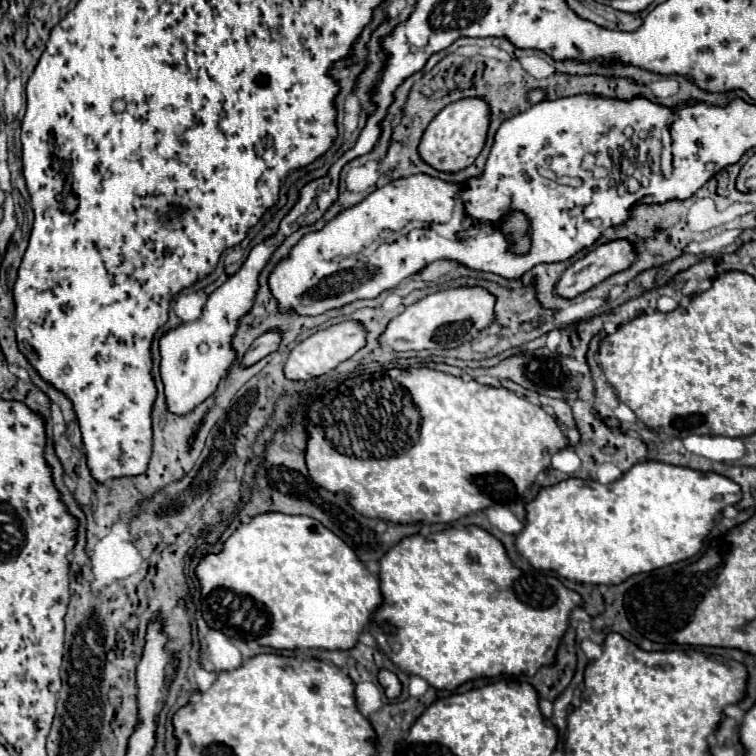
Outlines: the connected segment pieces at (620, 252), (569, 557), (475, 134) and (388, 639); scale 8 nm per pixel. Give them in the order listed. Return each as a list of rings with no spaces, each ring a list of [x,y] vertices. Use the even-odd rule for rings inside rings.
[[[616,240],[602,244],[596,250],[588,252],[578,262],[574,262],[562,274],[560,282],[556,282],[556,294],[566,300],[572,300],[588,292],[608,276],[626,270],[632,262],[634,262],[634,252],[630,242]]]
[[[640,462],[620,480],[606,486],[596,480],[568,478],[556,486],[542,488],[536,500],[526,506],[526,526],[516,536],[516,548],[534,568],[554,570],[562,578],[574,582],[614,586],[626,582],[630,576],[696,556],[722,510],[736,504],[740,498],[740,486],[722,474],[698,472],[664,462]]]
[[[464,98],[454,104],[448,104],[424,130],[418,146],[420,158],[424,158],[424,162],[428,162],[440,172],[456,172],[468,168],[486,142],[488,118],[488,106],[480,98]]]
[[[466,526],[464,530],[446,528],[442,532],[436,532],[434,536],[432,534],[430,536],[420,536],[418,534],[418,536],[404,538],[400,544],[396,544],[392,550],[388,550],[388,554],[380,560],[380,586],[382,586],[382,594],[384,594],[384,604],[374,612],[374,616],[368,624],[368,632],[376,638],[380,650],[400,670],[408,670],[408,674],[422,676],[430,686],[434,686],[438,690],[456,690],[458,686],[462,686],[468,680],[494,678],[494,676],[500,676],[500,674],[534,676],[536,670],[540,670],[542,666],[552,666],[556,662],[556,652],[558,652],[558,646],[564,638],[564,632],[568,630],[570,612],[574,608],[582,606],[582,596],[576,594],[574,590],[566,588],[554,574],[546,574],[546,572],[538,572],[538,570],[522,572],[520,568],[516,568],[510,562],[502,542],[496,540],[492,534],[488,534],[486,530],[482,530],[478,526]]]

